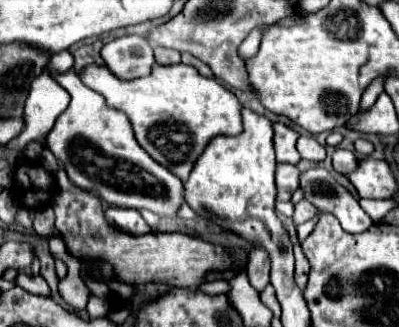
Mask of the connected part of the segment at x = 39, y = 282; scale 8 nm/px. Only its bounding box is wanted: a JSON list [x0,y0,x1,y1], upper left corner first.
[17,274,51,296]

